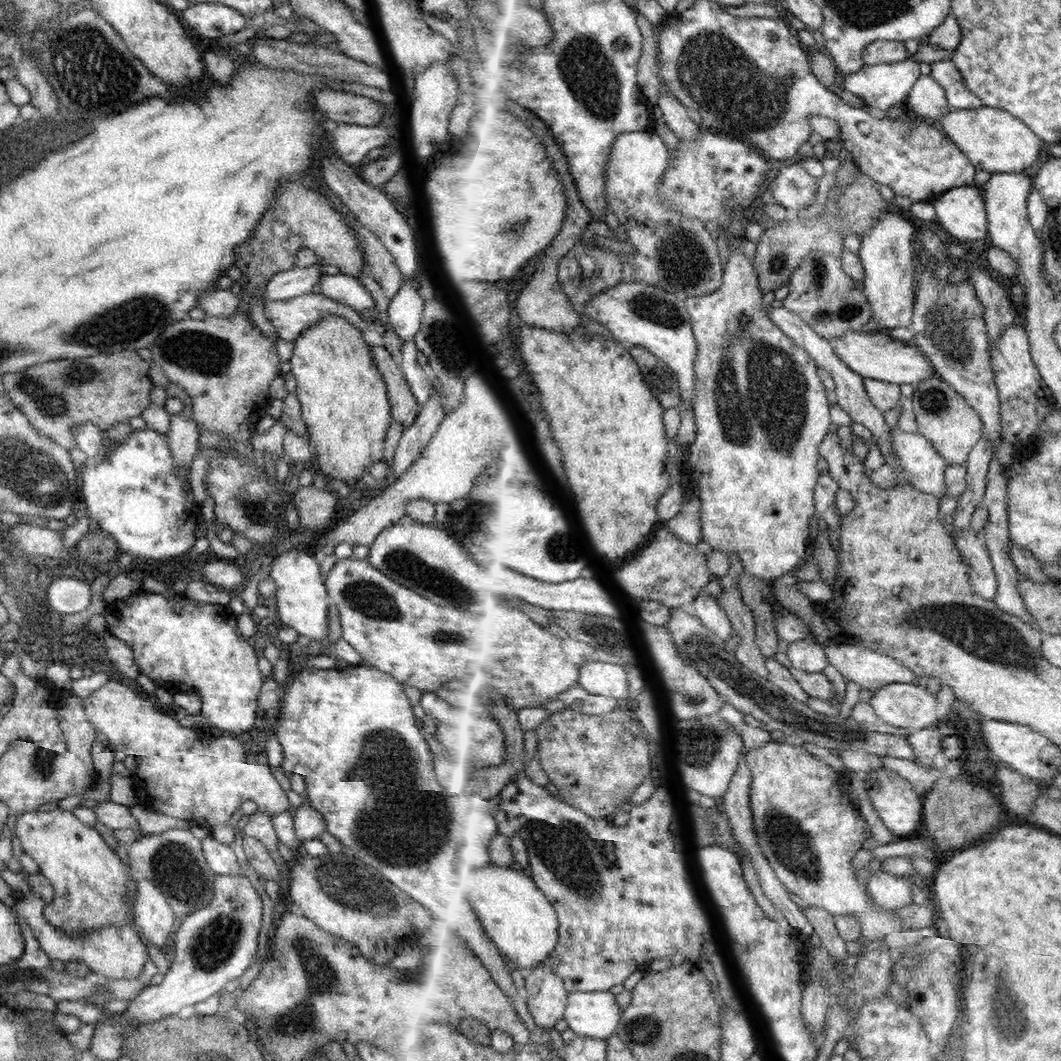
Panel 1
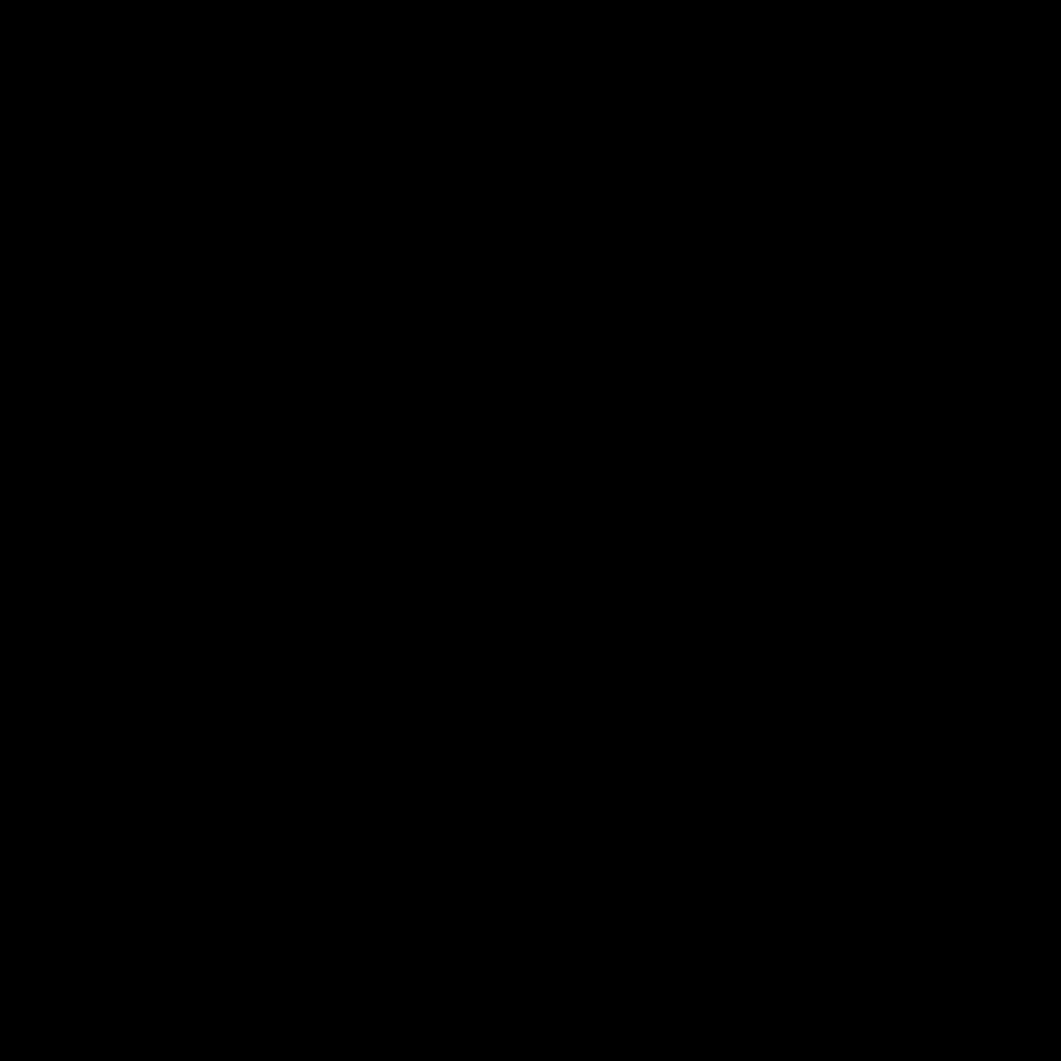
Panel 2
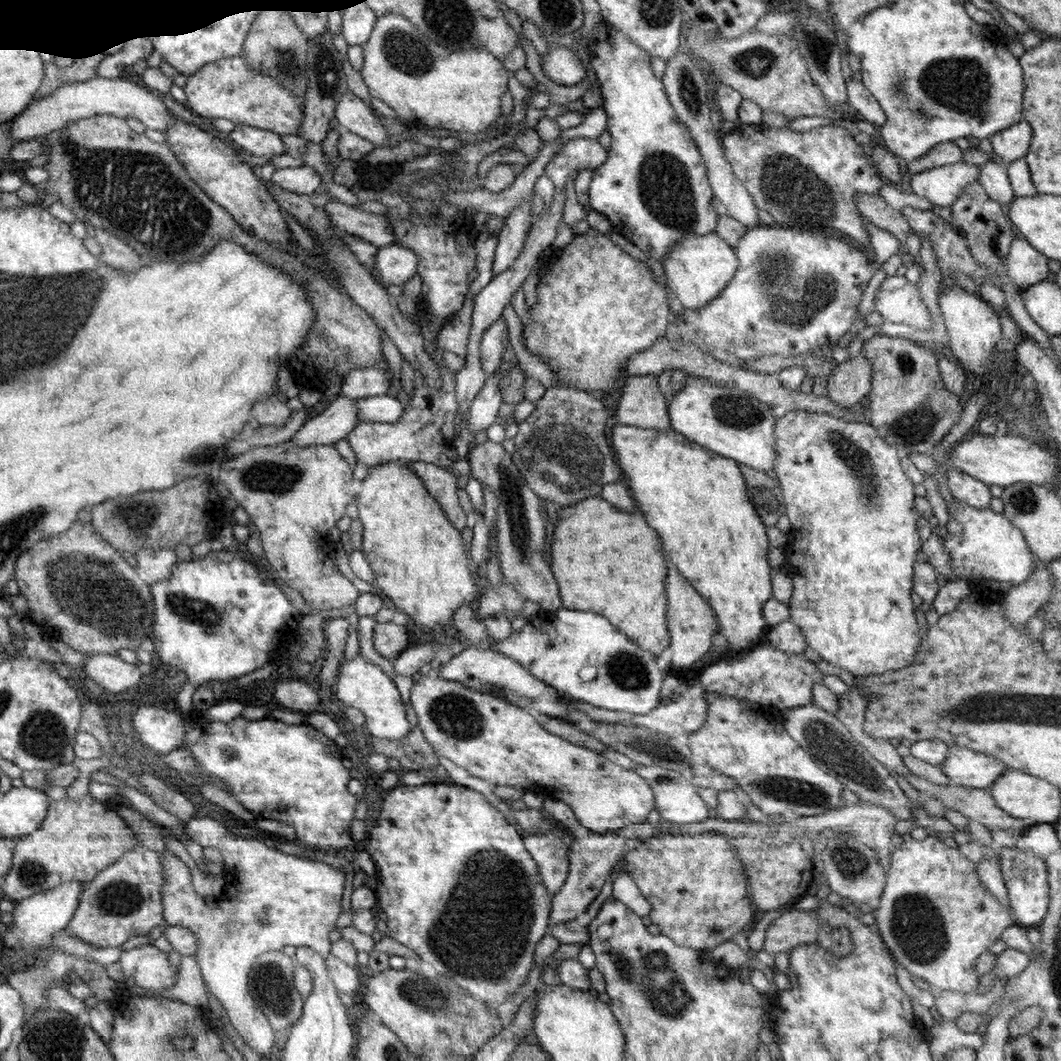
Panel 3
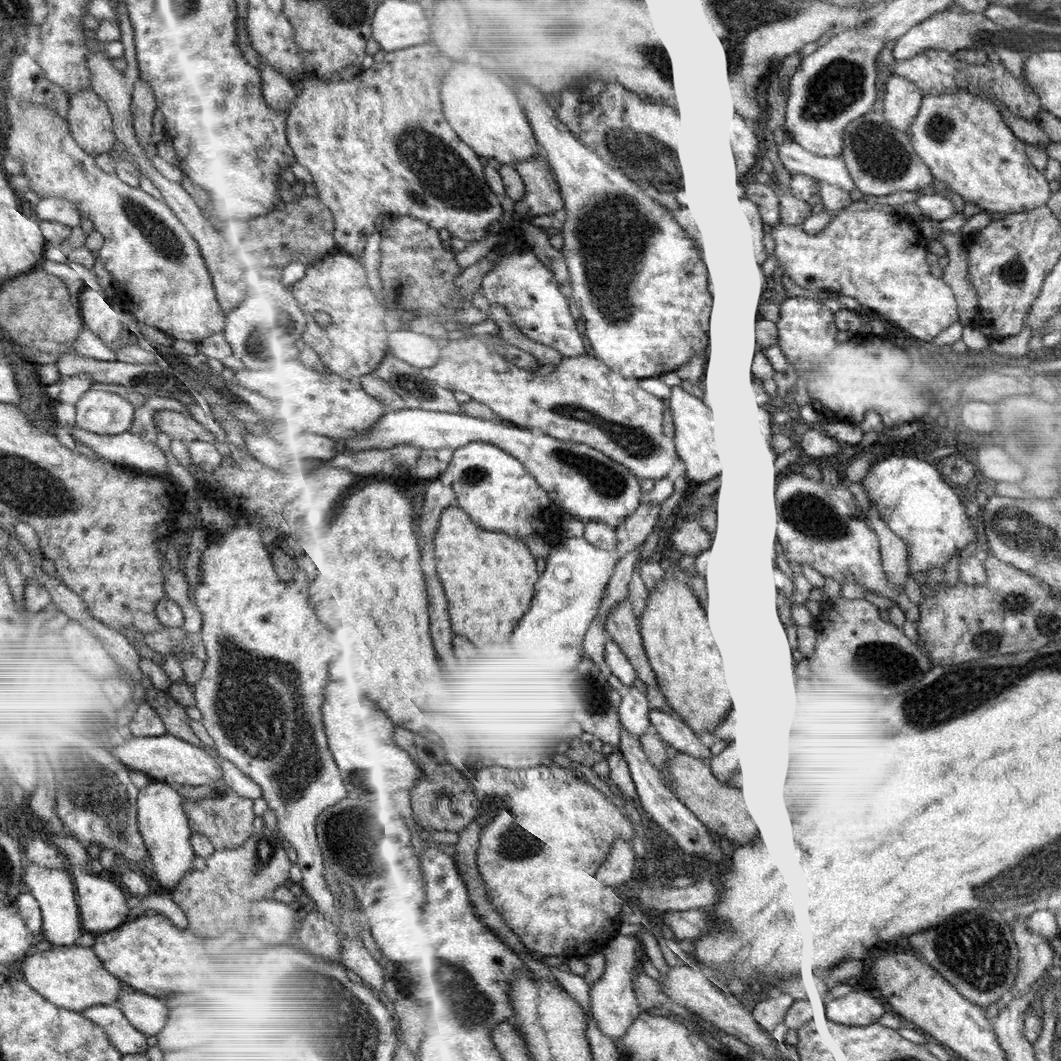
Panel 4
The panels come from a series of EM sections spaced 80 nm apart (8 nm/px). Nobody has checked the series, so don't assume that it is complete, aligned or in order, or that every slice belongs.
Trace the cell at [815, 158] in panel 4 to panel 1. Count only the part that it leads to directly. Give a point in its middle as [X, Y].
[222, 860]

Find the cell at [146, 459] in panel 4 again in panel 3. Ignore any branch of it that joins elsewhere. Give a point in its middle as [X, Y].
[964, 768]

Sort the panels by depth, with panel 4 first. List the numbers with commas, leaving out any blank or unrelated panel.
4, 1, 3

